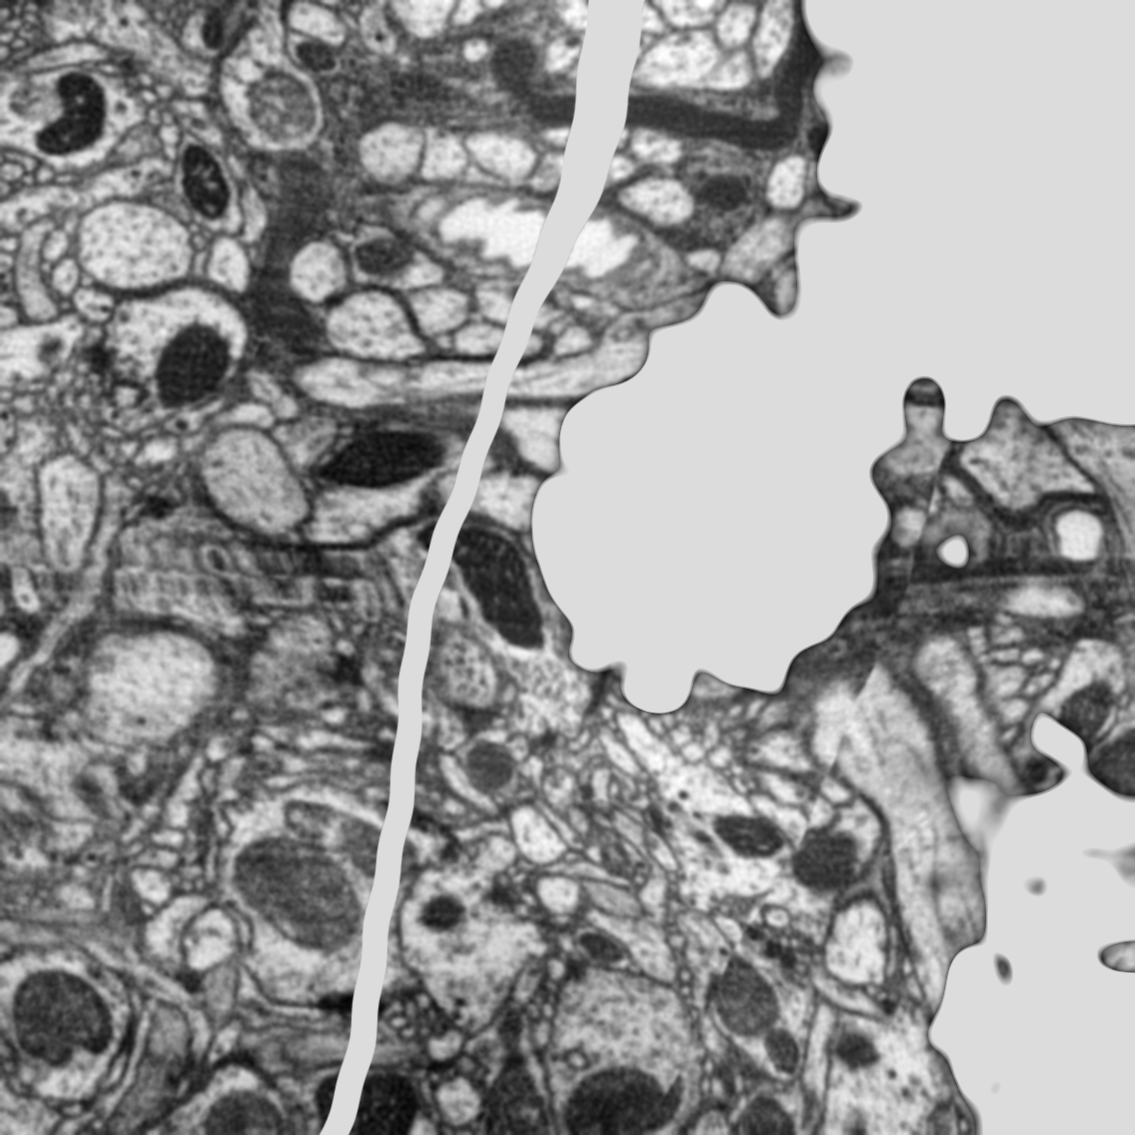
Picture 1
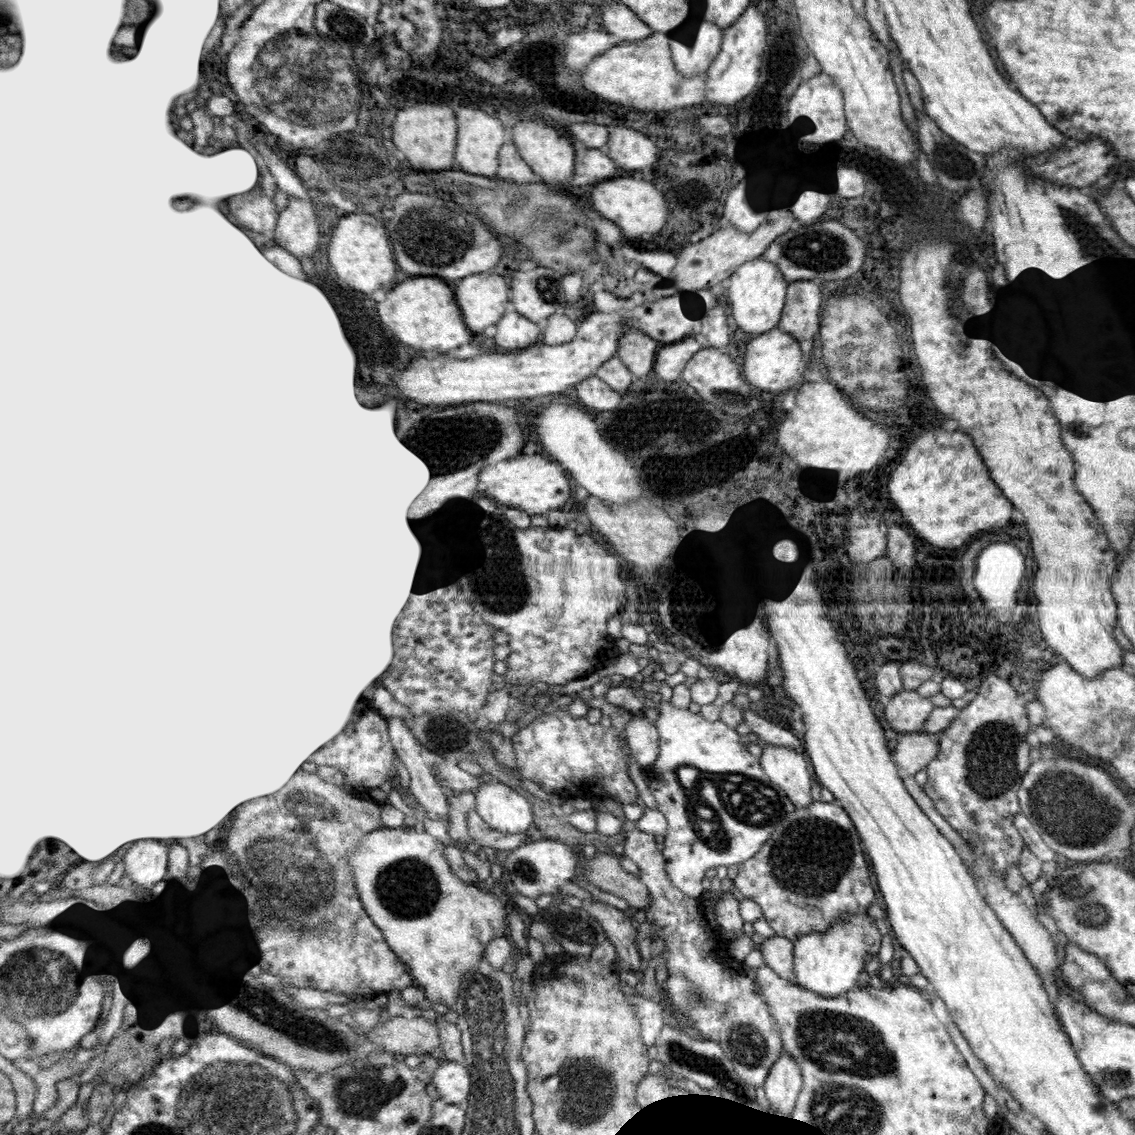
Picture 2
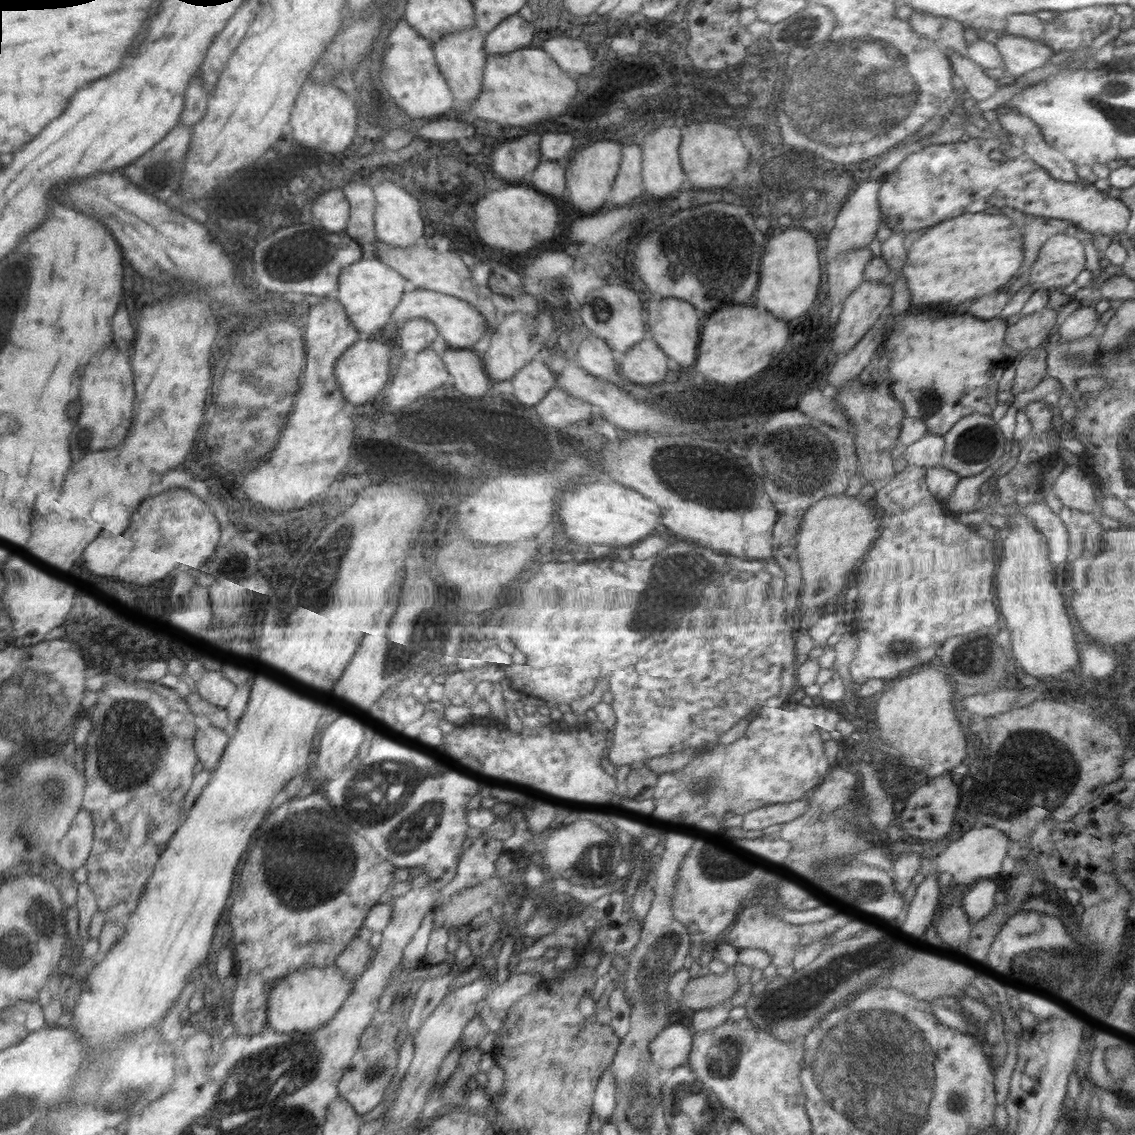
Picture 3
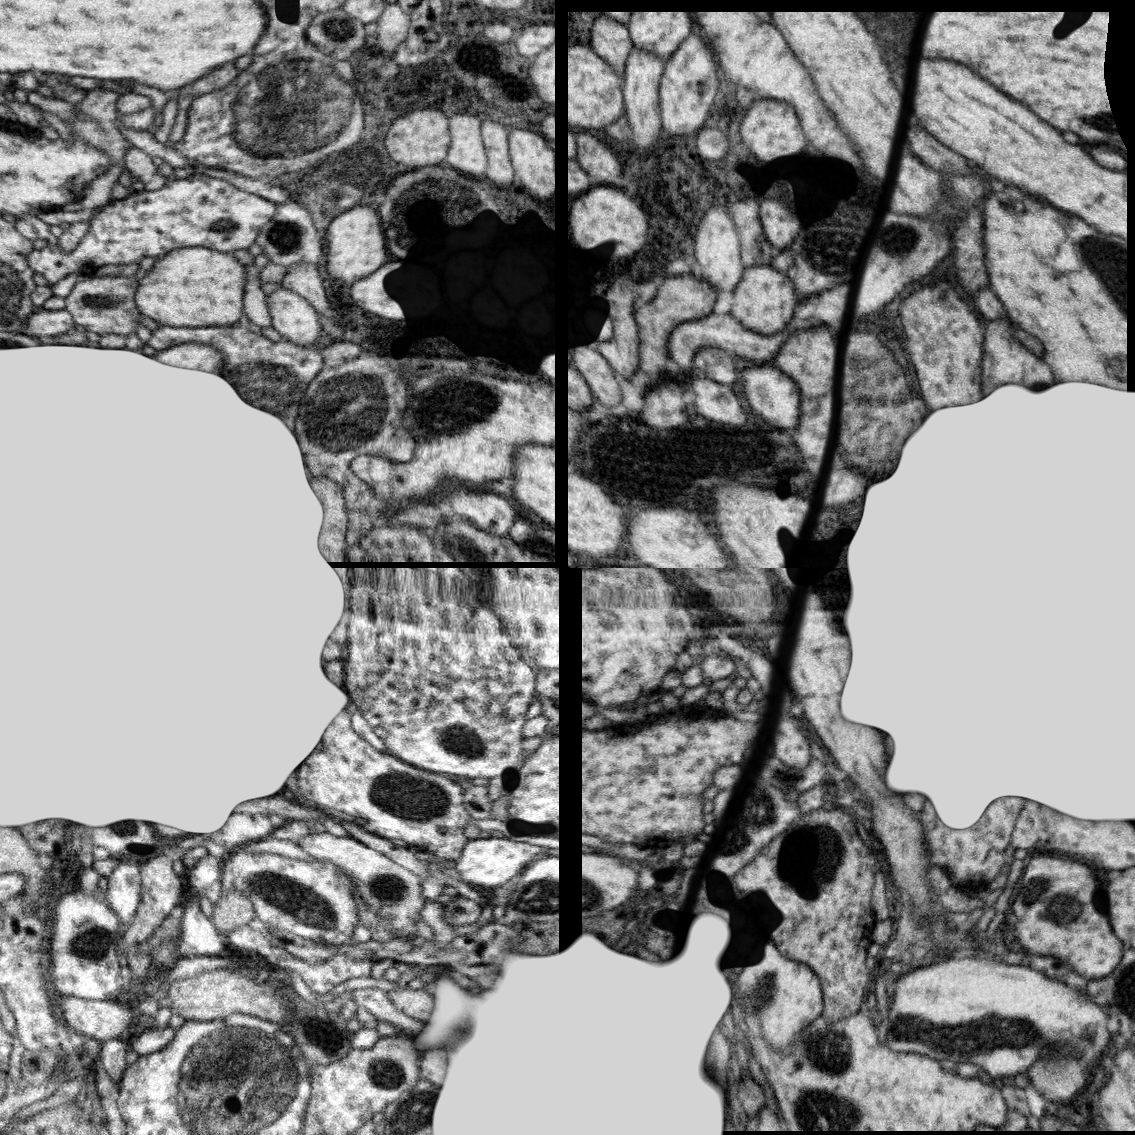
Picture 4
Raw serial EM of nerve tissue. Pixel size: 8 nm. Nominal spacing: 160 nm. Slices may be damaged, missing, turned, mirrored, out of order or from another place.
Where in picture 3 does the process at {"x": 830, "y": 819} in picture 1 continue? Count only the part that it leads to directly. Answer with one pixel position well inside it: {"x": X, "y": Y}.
{"x": 338, "y": 745}

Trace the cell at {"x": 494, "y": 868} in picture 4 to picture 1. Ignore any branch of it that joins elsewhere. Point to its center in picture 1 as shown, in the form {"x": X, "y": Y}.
{"x": 537, "y": 841}

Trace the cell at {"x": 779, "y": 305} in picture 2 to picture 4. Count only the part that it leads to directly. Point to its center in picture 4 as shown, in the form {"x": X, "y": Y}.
{"x": 764, "y": 300}

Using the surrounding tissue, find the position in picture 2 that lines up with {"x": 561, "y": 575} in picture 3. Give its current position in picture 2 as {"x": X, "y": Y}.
{"x": 583, "y": 546}

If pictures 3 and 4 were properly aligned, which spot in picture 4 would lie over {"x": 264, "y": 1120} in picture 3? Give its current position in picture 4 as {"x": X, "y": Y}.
{"x": 828, "y": 1091}

